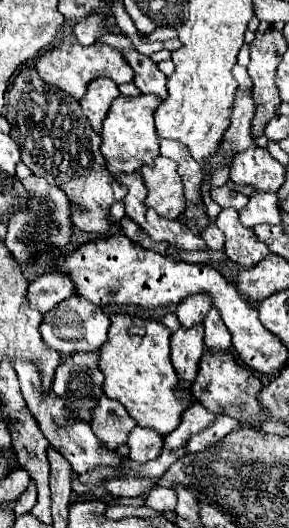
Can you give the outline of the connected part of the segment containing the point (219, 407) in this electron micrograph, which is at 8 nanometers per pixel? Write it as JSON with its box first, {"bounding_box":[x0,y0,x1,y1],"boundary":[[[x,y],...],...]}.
{"bounding_box":[191,350,263,422],"boundary":[[[205,350],[199,362],[197,378],[191,386],[191,394],[195,400],[199,400],[207,410],[211,412],[223,412],[229,416],[235,416],[241,422],[261,422],[263,412],[257,402],[257,392],[261,390],[261,380],[241,366],[231,352],[211,352]]]}

